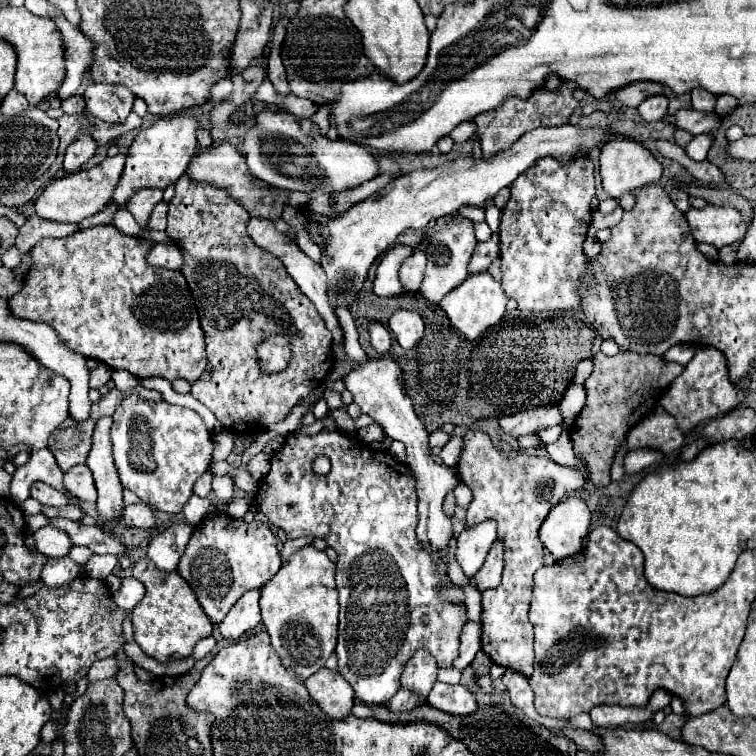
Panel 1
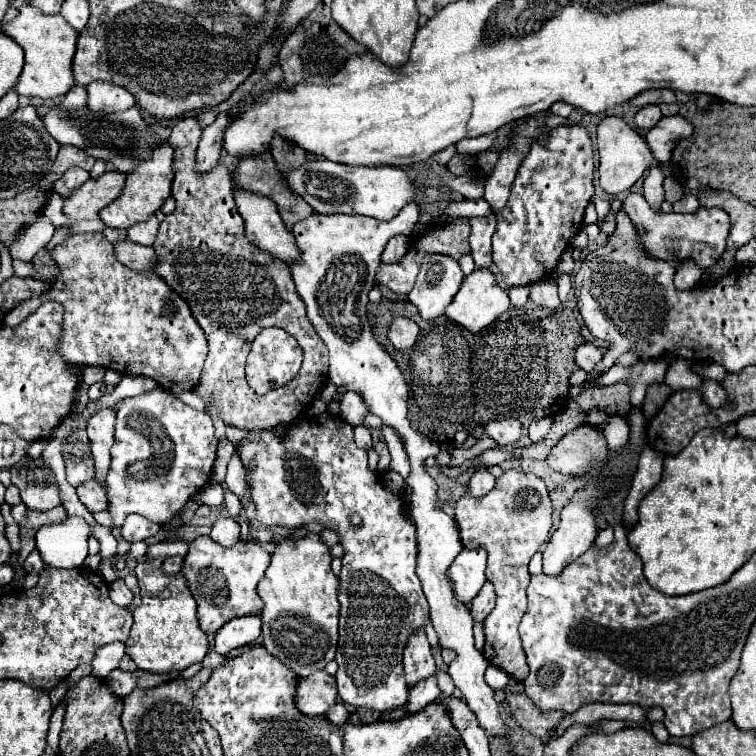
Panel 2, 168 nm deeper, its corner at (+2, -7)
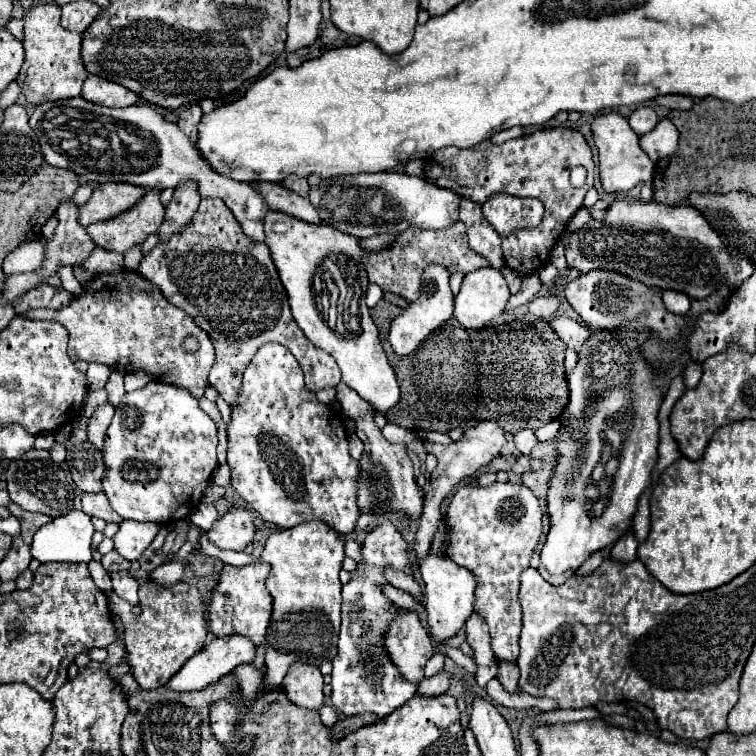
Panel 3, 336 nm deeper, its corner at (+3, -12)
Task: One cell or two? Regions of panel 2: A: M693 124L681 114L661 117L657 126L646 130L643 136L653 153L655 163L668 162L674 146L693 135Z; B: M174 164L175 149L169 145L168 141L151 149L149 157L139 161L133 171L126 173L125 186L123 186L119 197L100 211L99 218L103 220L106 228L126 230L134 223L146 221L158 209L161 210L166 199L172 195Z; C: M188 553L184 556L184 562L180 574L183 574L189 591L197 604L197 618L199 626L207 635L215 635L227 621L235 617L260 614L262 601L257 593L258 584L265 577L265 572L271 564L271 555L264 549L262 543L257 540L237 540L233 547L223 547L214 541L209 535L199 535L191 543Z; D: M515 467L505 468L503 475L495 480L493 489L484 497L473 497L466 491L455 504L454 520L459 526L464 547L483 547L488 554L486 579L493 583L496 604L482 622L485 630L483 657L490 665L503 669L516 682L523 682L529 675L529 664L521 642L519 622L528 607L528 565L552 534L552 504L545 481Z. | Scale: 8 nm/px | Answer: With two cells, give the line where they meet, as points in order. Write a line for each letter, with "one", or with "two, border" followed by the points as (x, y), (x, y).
A: one
B: one
C: one
D: one

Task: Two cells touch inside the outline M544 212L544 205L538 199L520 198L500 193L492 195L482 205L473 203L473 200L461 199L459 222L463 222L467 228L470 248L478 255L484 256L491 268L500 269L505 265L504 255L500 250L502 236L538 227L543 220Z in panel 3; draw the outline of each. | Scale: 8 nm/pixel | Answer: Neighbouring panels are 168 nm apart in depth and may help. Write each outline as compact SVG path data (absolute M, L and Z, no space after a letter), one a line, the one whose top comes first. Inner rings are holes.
M503 193L492 195L481 205L484 219L502 236L541 224L545 208L538 199L520 198Z
M461 199L459 222L463 222L467 228L470 248L478 255L484 256L491 268L504 267L504 255L500 250L501 234L496 232L491 222L484 219L481 205L473 203L473 200Z

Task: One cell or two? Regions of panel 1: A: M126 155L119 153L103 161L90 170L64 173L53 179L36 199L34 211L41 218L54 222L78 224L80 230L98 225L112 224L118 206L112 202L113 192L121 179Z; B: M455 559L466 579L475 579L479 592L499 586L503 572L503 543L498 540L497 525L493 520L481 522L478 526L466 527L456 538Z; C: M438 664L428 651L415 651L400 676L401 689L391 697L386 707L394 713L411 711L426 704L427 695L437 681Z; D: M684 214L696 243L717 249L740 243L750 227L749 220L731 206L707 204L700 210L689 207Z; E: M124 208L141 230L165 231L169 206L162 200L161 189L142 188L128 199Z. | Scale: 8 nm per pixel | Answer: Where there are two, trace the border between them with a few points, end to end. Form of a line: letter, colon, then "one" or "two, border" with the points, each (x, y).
A: two, border (111, 202), (93, 215), (84, 217), (77, 223)
B: two, border (497, 538), (490, 546), (482, 566), (475, 576)
C: two, border (402, 688), (406, 687), (425, 699)
D: one
E: two, border (161, 200), (153, 207), (148, 216), (146, 228)

